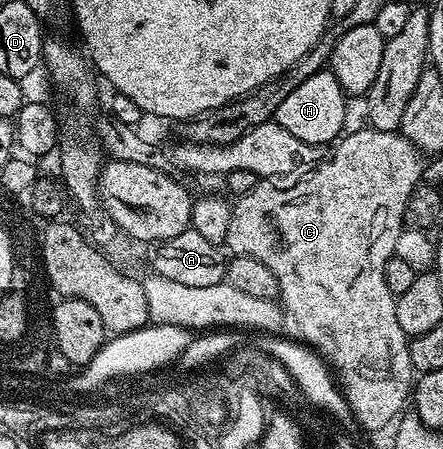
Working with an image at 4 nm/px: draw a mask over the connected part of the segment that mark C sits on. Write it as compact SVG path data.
M363 127L363 129L356 130L355 133L349 133L347 132L329 150L331 153L328 153L325 159L319 161L313 169L303 172L297 179L283 184L286 185L283 189L278 186L281 185L278 183L259 183L255 189L248 191L248 195L237 198L233 202L234 210L232 219L228 223L225 248L231 254L239 257L260 259L260 263L264 263L264 267L269 267L272 275L276 275L280 304L288 314L289 320L291 317L298 324L298 329L302 332L301 340L330 366L338 382L338 387L348 403L351 418L355 422L358 420L360 428L374 433L377 429L388 428L390 424L391 428L399 420L400 414L403 412L401 409L405 405L407 408L408 402L411 400L412 386L416 380L416 374L410 362L408 338L404 331L400 331L400 322L396 320L396 298L392 295L392 291L388 291L388 283L384 283L384 267L388 263L388 259L399 252L398 240L402 237L402 229L404 230L406 204L416 183L422 178L426 163L420 150L412 145L407 137L403 137L401 132L393 133L392 131Z

